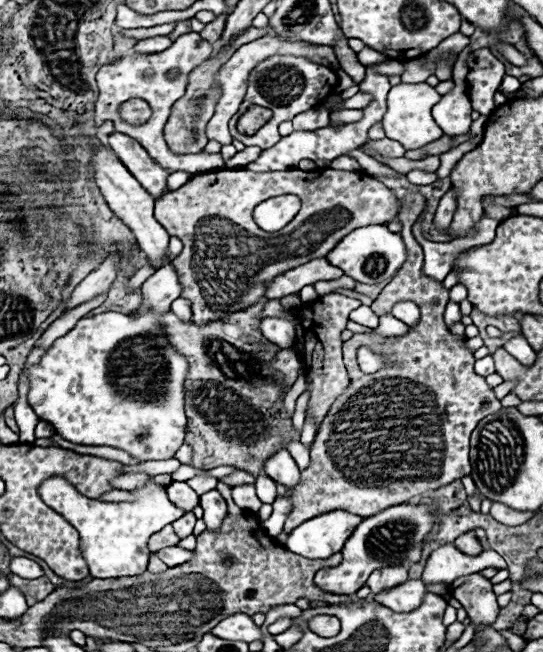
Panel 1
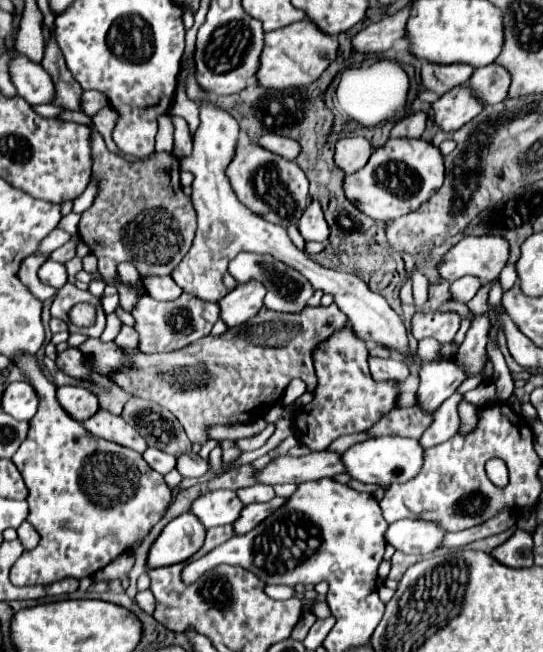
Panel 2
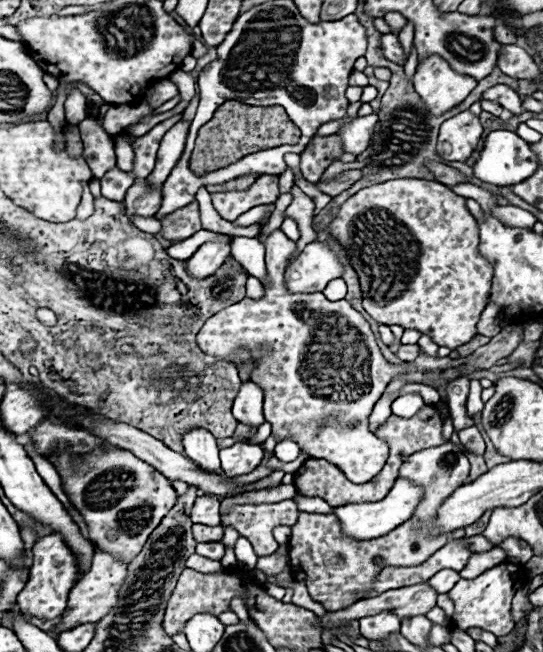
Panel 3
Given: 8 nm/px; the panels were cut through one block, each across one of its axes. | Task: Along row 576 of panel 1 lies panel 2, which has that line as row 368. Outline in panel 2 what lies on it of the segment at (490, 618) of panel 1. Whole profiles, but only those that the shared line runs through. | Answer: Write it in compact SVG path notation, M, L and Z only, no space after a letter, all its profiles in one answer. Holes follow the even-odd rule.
M476 316L468 334L466 334L466 340L464 344L458 348L456 356L454 356L454 362L466 372L466 376L478 376L486 362L488 362L488 356L486 356L486 342L488 342L488 316Z

